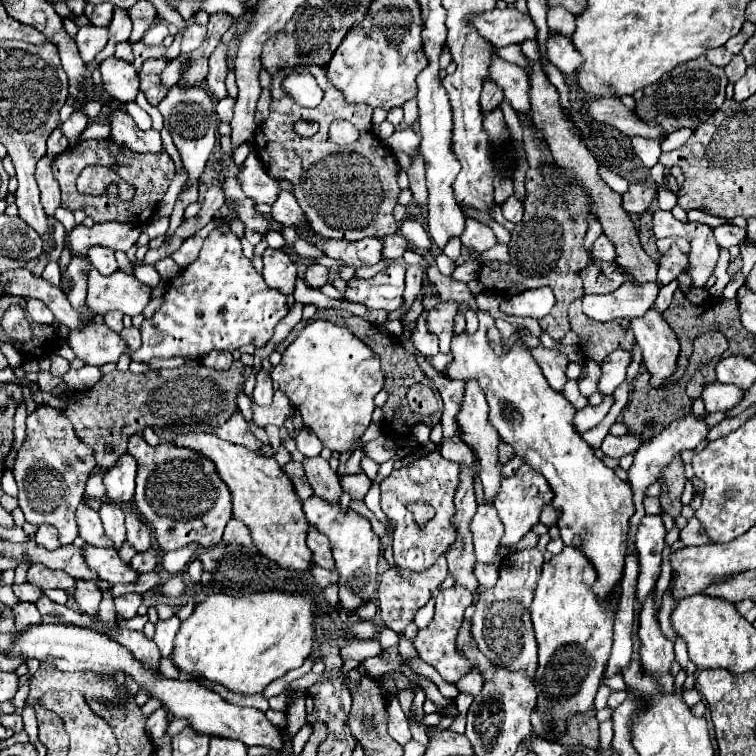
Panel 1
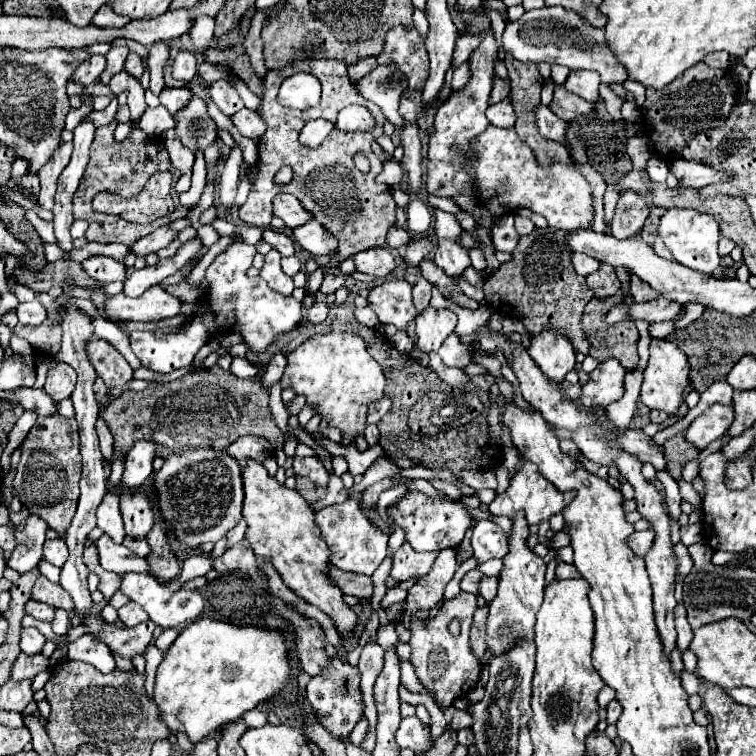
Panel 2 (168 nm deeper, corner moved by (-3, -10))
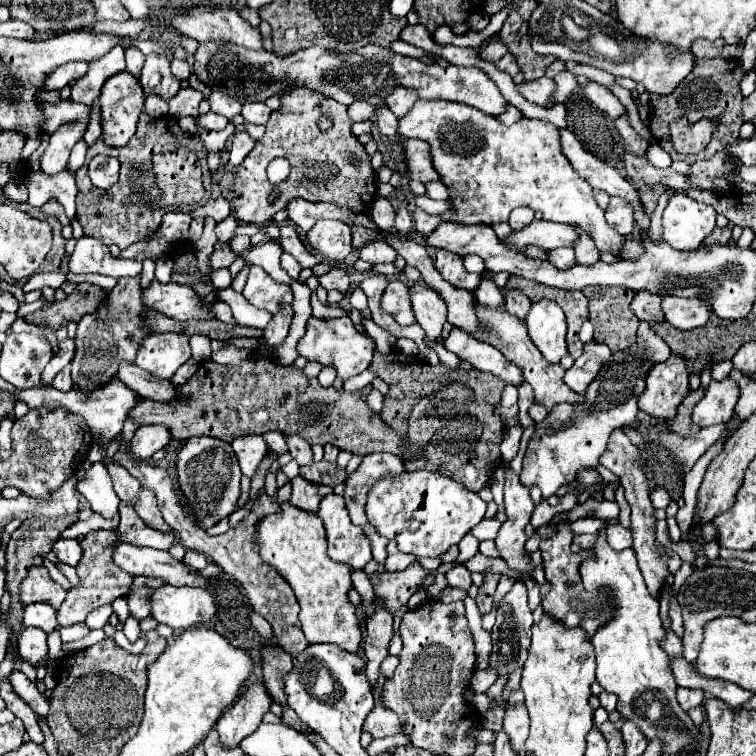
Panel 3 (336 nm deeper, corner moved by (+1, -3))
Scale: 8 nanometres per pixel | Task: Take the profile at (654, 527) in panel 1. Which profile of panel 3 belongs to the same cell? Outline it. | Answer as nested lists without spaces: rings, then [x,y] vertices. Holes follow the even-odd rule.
[[[611,523],[611,527],[607,527],[607,541],[611,543],[611,547],[621,551],[633,545],[633,535],[621,523]]]

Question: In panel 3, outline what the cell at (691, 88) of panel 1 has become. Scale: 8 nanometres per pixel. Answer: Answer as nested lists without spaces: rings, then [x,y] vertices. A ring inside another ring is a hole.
[[[715,57],[715,59],[695,59],[695,67],[693,71],[687,75],[687,79],[683,79],[683,83],[679,83],[679,87],[671,93],[671,95],[649,95],[649,105],[653,107],[653,119],[651,119],[651,135],[659,141],[659,145],[667,151],[671,151],[671,137],[669,137],[669,123],[685,117],[689,111],[701,111],[701,119],[707,117],[711,121],[717,123],[711,141],[713,141],[713,153],[717,153],[719,149],[727,147],[729,143],[733,143],[737,139],[739,127],[743,125],[741,119],[741,89],[739,89],[739,81],[743,79],[745,71],[739,63],[739,59],[723,59],[723,57]]]

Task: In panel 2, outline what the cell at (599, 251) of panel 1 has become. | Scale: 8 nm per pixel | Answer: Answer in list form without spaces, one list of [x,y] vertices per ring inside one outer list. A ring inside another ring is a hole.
[[[573,254],[571,256],[571,262],[575,266],[575,272],[581,274],[581,276],[591,274],[599,266],[599,260],[593,260],[591,256],[585,256],[585,254]]]

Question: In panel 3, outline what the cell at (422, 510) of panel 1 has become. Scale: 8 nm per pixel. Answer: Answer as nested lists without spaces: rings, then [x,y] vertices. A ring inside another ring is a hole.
[[[403,471],[401,475],[381,479],[371,489],[371,495],[367,497],[367,507],[365,509],[367,509],[367,519],[371,519],[371,525],[381,535],[385,535],[387,539],[397,541],[401,551],[413,553],[417,557],[439,557],[451,545],[457,545],[461,541],[461,537],[471,527],[475,527],[475,523],[479,523],[485,517],[487,503],[477,493],[465,489],[463,485],[459,485],[453,479],[443,477],[439,473],[431,473],[431,471],[407,473],[407,471]]]

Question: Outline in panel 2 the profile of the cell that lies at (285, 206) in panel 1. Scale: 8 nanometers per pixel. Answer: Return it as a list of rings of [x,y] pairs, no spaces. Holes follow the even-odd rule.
[[[317,220],[307,222],[293,232],[295,242],[313,256],[329,256],[337,250],[337,238],[327,232]]]

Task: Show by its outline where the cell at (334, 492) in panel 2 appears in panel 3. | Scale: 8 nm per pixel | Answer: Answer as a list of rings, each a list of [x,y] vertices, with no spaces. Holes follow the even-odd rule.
[[[295,477],[293,481],[293,495],[291,495],[291,503],[295,507],[301,507],[305,511],[317,511],[321,499],[329,493],[333,493],[333,487],[323,487],[323,485],[315,485],[305,481],[303,477]]]

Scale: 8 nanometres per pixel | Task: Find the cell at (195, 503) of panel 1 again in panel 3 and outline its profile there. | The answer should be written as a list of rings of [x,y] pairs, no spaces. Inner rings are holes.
[[[211,437],[187,439],[183,447],[177,451],[175,471],[177,471],[179,489],[183,491],[187,505],[193,507],[197,525],[201,529],[209,529],[217,525],[235,509],[239,495],[241,495],[241,487],[239,487],[241,469],[229,443],[221,439],[211,439]]]

